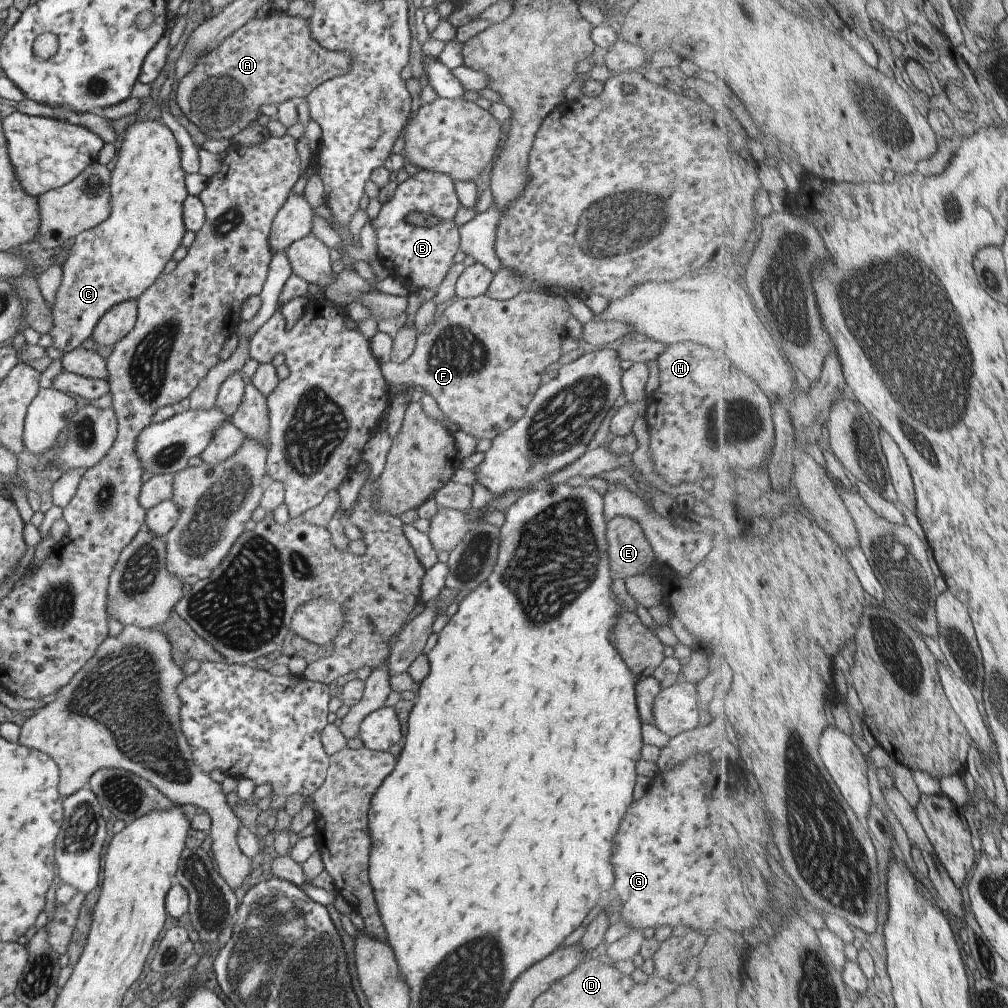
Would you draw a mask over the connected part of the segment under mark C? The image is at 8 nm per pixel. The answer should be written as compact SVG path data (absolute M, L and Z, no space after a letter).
M138 119L129 124L127 128L125 127L125 134L123 134L123 140L121 140L121 146L119 146L119 152L117 152L117 161L113 170L109 172L109 216L85 232L80 232L75 238L68 243L67 256L61 264L61 279L59 286L55 292L54 304L51 306L51 326L47 330L47 334L51 338L52 345L51 347L59 352L67 353L69 350L77 348L83 340L87 340L93 332L93 328L97 324L97 321L103 316L103 313L109 308L113 308L115 304L120 302L127 302L127 300L135 300L156 278L161 274L163 266L167 264L167 261L172 258L173 252L177 246L180 245L181 239L185 234L185 226L182 221L182 204L187 196L187 190L185 189L185 184L183 183L183 178L185 178L185 173L181 170L181 150L179 150L179 144L175 140L175 136L169 132L169 128L166 127L165 121L157 120L143 120Z

